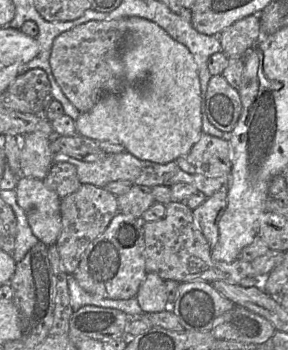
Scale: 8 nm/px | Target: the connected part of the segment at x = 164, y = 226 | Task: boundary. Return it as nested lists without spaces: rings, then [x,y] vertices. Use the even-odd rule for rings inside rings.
[[[170,202],[165,206],[166,213],[163,218],[142,224],[147,273],[154,272],[164,281],[175,280],[178,283],[224,281],[228,284],[239,284],[241,280],[251,277],[251,262],[238,258],[232,263],[225,263],[211,258],[210,246],[195,223],[192,210],[185,202]]]

